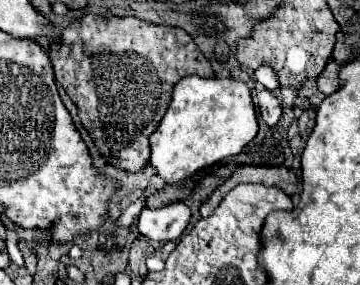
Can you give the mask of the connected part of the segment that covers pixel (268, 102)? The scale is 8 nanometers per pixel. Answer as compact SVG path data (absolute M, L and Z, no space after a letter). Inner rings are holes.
M267 89L257 93L257 101L259 101L259 111L261 111L263 121L269 127L275 127L279 123L279 119L281 119L281 101Z

